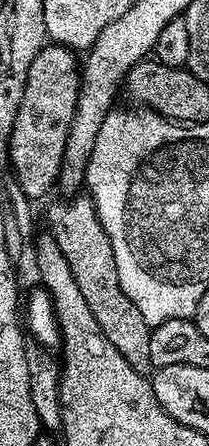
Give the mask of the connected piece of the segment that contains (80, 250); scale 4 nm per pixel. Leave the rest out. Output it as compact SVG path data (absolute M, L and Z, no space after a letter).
M86 193L63 197L60 200L60 203L53 204L47 211L47 223L51 226L48 227L49 234L55 238L65 261L69 261L69 269L73 269L73 281L77 281L77 289L81 289L89 310L93 312L93 317L97 317L97 325L101 325L101 333L109 337L113 349L117 349L117 353L121 353L121 357L125 357L125 361L129 361L129 365L133 365L137 373L147 375L152 370L149 361L149 337L152 327L147 324L145 317L141 317L137 305L133 305L133 301L125 297L125 289L121 289L121 281L117 277L117 261L113 257L113 245L97 217L93 201Z

